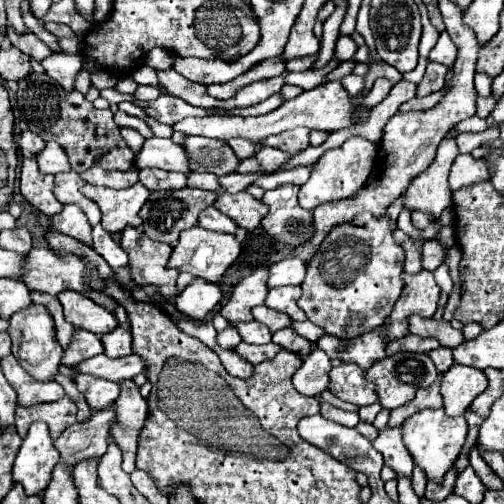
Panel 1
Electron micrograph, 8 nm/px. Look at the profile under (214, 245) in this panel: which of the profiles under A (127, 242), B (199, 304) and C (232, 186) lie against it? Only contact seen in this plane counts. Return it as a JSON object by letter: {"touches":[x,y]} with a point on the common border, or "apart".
{"A":{"touches":[168,261]},"B":{"touches":[206,280]},"C":"apart"}

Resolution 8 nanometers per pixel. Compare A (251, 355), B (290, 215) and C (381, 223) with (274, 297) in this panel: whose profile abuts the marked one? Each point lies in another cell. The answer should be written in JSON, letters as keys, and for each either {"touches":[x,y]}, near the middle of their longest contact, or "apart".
{"A":"apart","B":"apart","C":{"touches":[298,303]}}

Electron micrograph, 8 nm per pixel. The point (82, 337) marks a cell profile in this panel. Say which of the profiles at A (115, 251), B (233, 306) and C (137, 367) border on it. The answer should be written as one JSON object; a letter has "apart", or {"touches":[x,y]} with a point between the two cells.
{"A":"apart","B":"apart","C":{"touches":[88,359]}}

